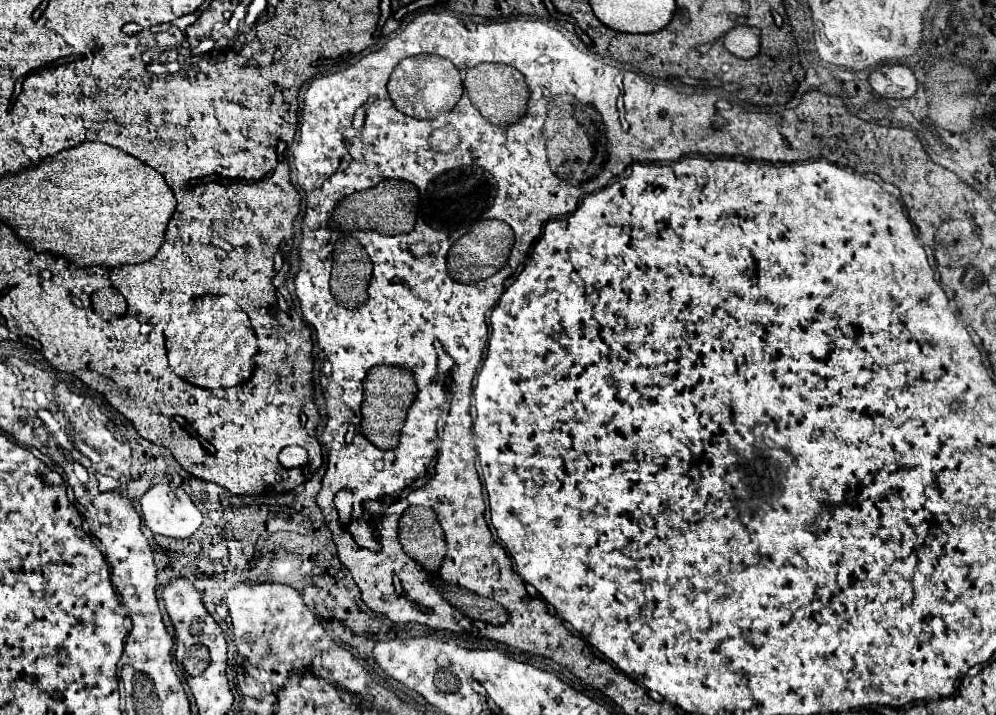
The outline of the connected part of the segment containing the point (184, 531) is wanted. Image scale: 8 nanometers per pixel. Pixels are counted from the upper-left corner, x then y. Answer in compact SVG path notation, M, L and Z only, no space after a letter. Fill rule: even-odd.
M154 485L144 493L142 517L156 535L188 539L202 525L202 513L182 489L176 489L178 499L170 499L168 489L168 485Z

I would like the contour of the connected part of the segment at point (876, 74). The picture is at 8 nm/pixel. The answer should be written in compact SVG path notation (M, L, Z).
M882 65L870 75L870 85L880 97L906 99L918 91L918 79L906 65Z

